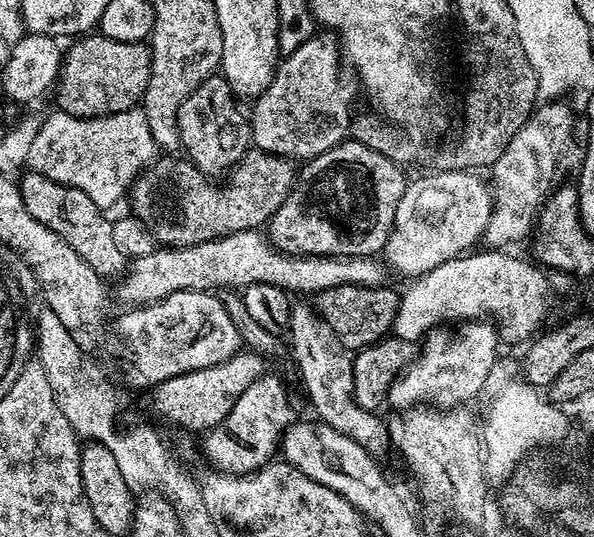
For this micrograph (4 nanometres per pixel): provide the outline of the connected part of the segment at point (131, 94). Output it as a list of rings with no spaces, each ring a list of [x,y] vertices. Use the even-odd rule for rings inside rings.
[[[84,35],[73,40],[62,57],[60,76],[54,86],[59,112],[72,117],[108,117],[112,113],[125,113],[137,108],[144,100],[144,92],[150,79],[152,50],[144,43],[118,43],[118,39],[106,39],[99,35]]]

